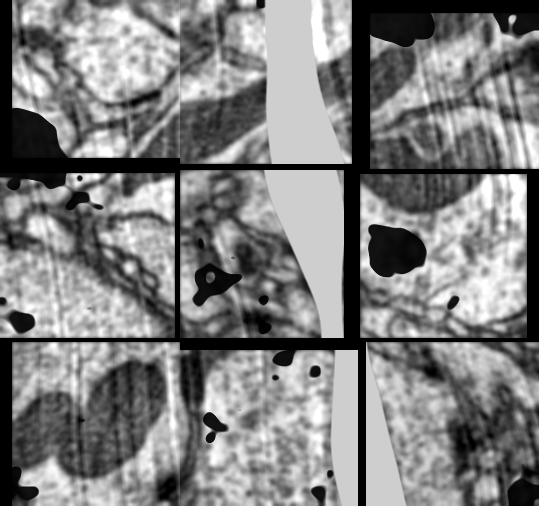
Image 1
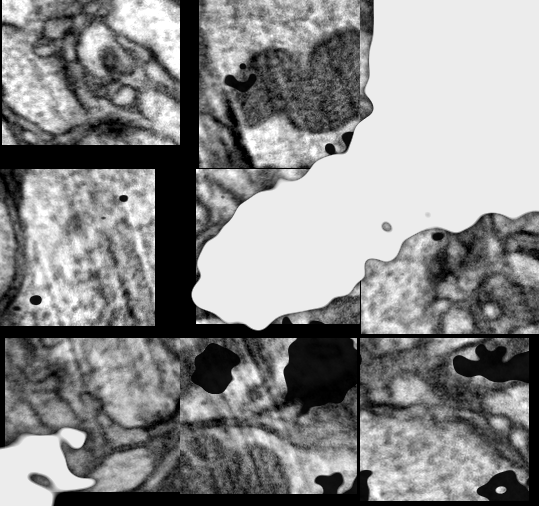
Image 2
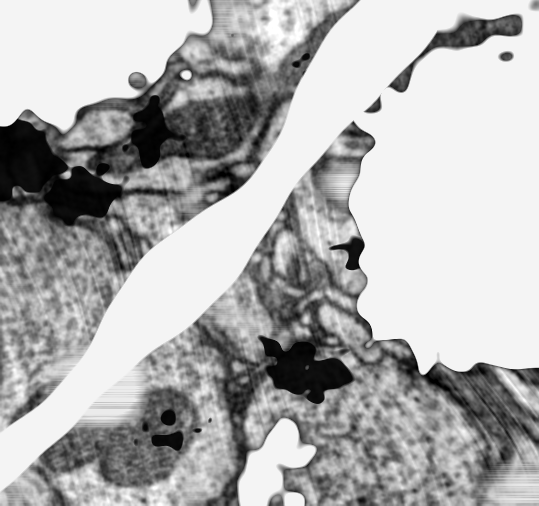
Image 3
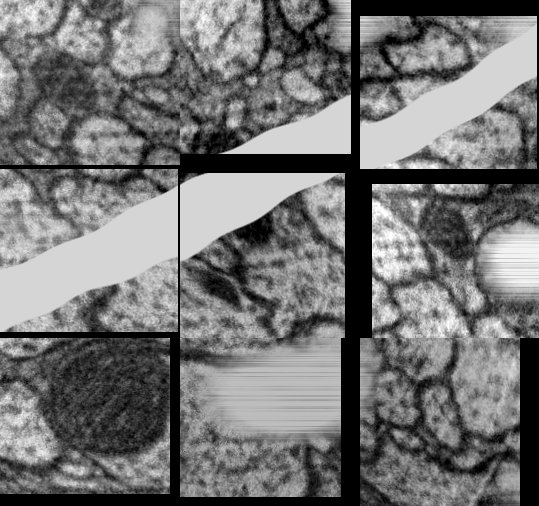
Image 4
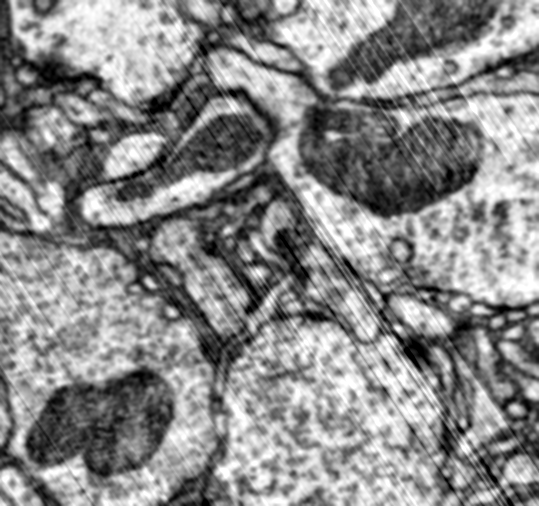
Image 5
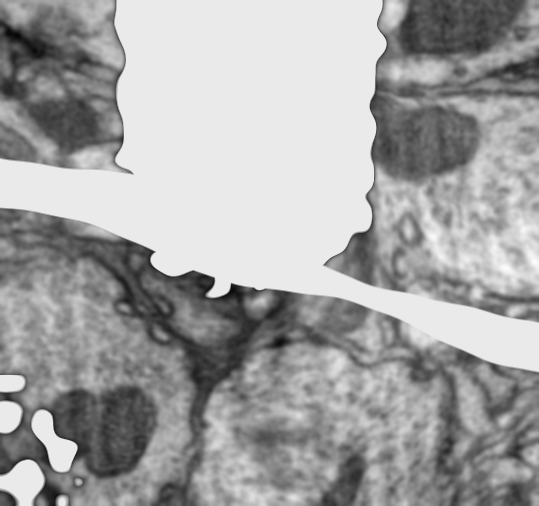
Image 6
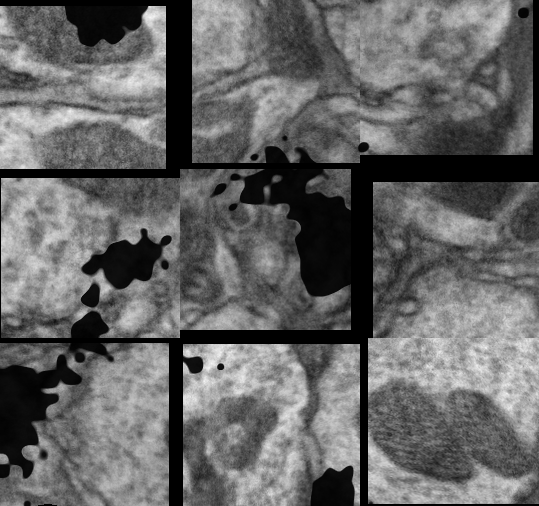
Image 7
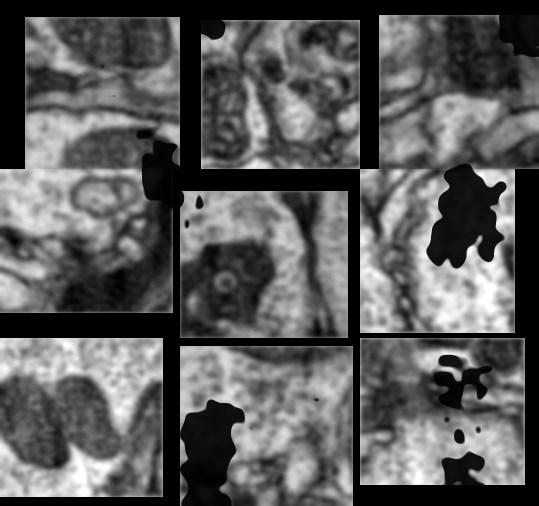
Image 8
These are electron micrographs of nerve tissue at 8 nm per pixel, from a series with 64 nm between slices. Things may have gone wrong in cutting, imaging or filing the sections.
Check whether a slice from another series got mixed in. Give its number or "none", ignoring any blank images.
4

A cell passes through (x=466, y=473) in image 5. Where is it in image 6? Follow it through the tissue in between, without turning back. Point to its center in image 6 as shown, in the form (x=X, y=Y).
(x=451, y=492)

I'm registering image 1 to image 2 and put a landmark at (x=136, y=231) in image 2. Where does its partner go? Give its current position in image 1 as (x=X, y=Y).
(x=316, y=431)

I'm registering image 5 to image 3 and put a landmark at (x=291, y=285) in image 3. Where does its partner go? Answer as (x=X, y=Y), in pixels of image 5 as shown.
(x=280, y=260)

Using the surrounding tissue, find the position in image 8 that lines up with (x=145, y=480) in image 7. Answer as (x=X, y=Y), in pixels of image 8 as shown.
(x=484, y=308)

